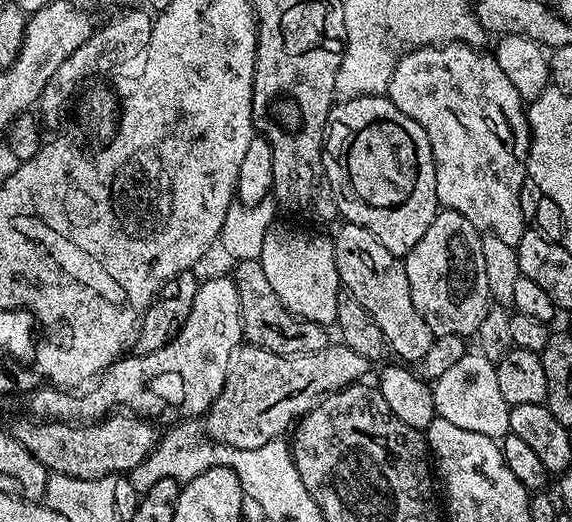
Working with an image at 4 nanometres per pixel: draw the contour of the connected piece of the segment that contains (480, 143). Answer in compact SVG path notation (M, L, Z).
M454 41L444 42L442 46L424 45L408 50L406 53L400 54L395 60L395 68L391 71L391 80L387 86L386 96L393 101L393 105L397 105L397 109L401 109L401 113L405 113L405 117L413 117L413 121L417 121L417 125L421 125L426 129L427 136L429 137L429 145L433 149L433 157L435 158L437 197L440 204L448 211L461 213L461 217L465 217L465 221L472 223L481 233L490 233L501 237L501 241L505 241L505 245L514 248L521 241L525 230L525 220L521 213L519 194L521 193L521 185L528 178L527 154L531 148L531 127L527 123L524 100L518 95L517 89L513 87L509 78L506 77L505 71L501 69L494 54L487 52L486 55L485 52L486 50L476 49L466 43L457 43Z

